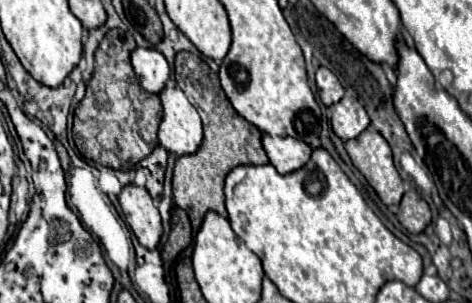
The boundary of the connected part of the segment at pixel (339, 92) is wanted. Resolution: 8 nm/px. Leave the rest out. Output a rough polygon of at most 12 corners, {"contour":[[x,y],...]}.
{"contour":[[329,68],[317,70],[317,90],[325,106],[343,98],[343,86]]}

